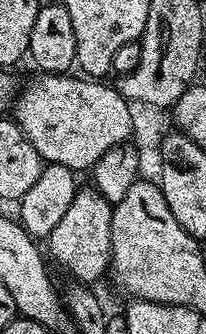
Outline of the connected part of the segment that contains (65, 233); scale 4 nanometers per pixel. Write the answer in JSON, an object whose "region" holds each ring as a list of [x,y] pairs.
{"region":[[[77,187],[74,202],[70,202],[65,216],[46,237],[46,252],[51,259],[52,256],[56,259],[56,264],[62,271],[69,272],[73,276],[71,278],[73,281],[92,286],[103,272],[105,275],[109,271],[112,263],[112,209],[114,205],[108,200],[103,200],[95,187],[87,187]]]}

